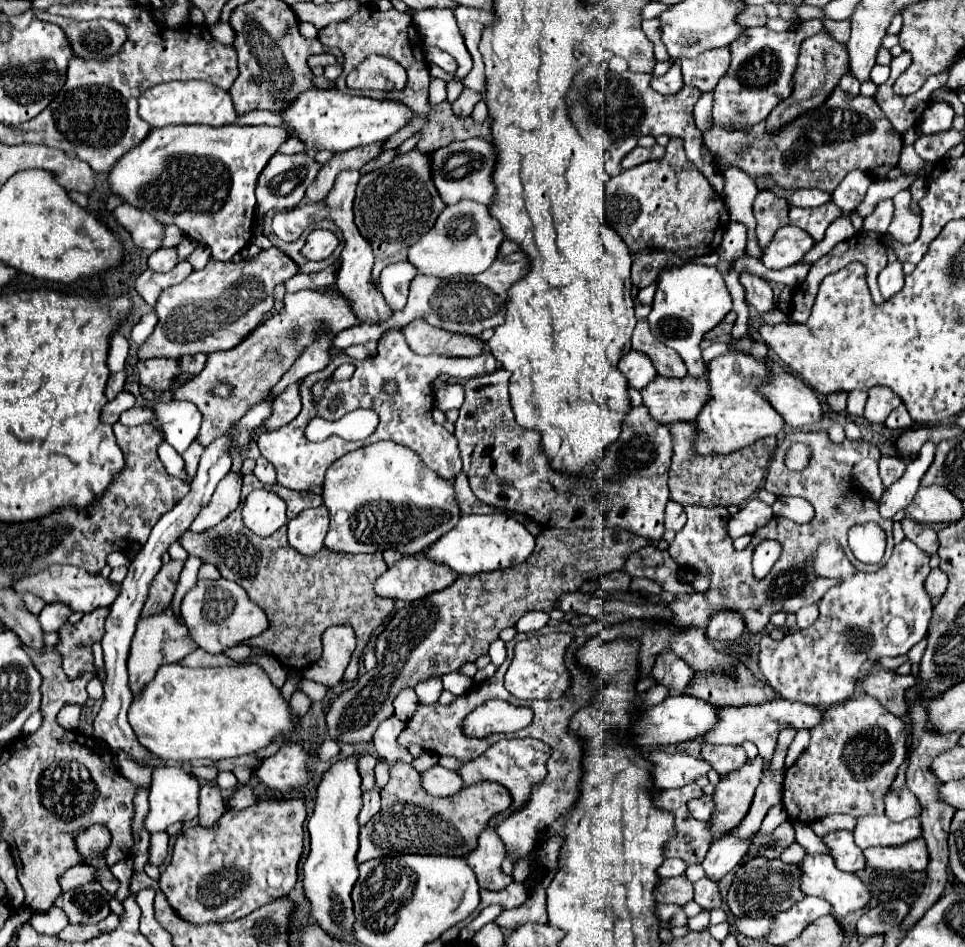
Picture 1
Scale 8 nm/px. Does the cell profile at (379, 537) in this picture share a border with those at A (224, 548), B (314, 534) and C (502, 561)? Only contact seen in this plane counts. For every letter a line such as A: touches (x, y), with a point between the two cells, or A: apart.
A: touches (351, 553)
B: touches (328, 524)
C: touches (443, 535)

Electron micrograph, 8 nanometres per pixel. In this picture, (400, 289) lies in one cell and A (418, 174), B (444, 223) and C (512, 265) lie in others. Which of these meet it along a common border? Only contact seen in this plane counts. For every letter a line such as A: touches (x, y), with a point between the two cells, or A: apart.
A: touches (387, 266)
B: touches (413, 266)
C: touches (408, 294)

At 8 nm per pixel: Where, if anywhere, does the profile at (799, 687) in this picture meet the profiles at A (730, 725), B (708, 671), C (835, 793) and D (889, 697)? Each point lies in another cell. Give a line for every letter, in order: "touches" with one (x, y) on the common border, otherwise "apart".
A: touches (802, 701)
B: touches (773, 689)
C: touches (841, 702)
D: touches (866, 676)

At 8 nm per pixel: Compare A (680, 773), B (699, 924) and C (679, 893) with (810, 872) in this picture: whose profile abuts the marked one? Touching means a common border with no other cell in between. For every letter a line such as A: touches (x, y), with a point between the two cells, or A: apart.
A: apart
B: apart
C: apart

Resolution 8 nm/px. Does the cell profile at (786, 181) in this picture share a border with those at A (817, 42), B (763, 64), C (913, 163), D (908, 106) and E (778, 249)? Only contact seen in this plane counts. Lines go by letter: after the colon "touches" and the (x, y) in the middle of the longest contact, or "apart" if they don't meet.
A: touches (798, 116)
B: touches (736, 131)
C: touches (900, 155)
D: touches (886, 116)
E: apart

